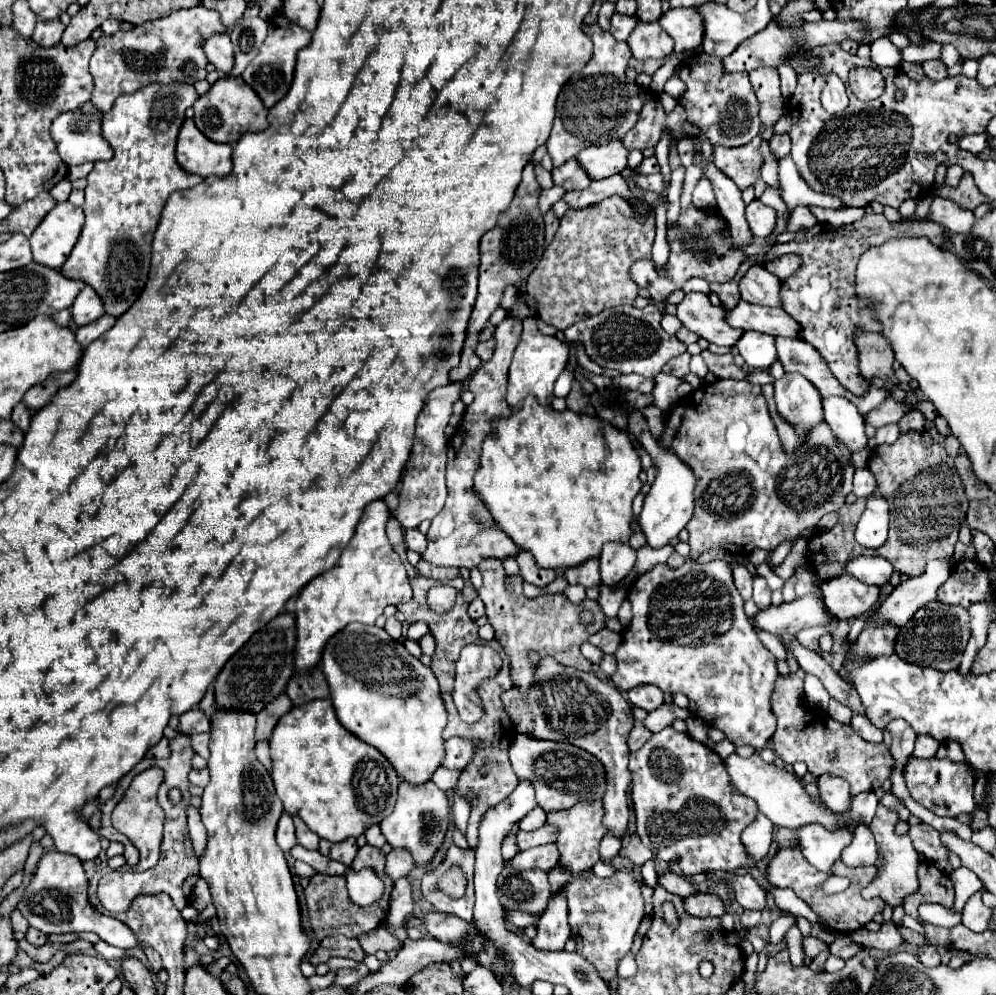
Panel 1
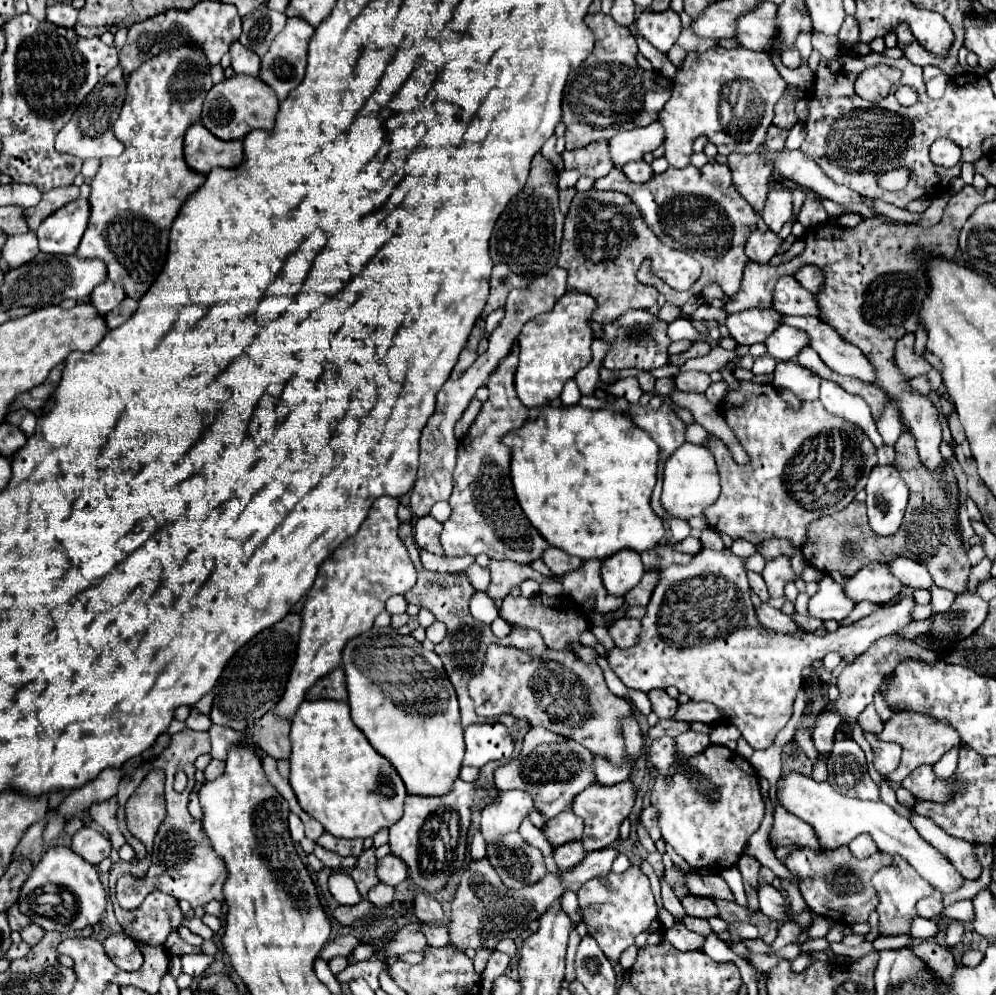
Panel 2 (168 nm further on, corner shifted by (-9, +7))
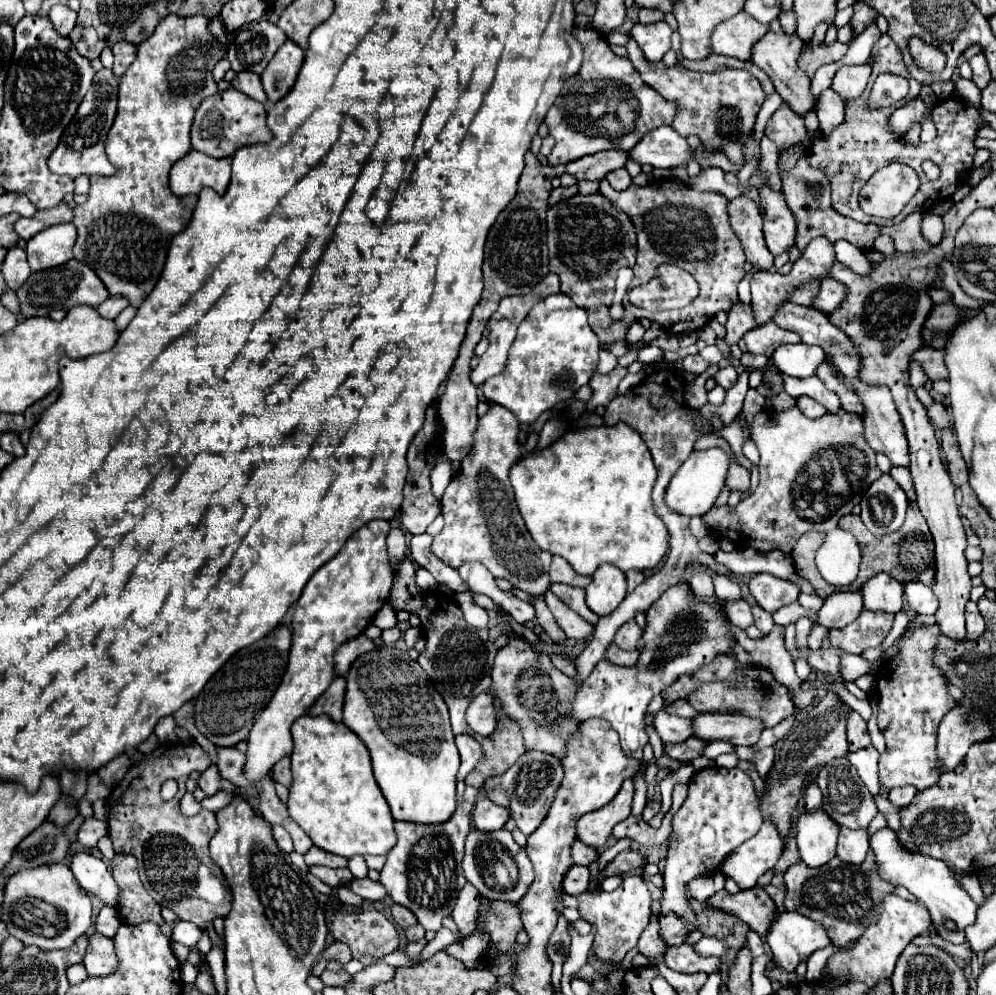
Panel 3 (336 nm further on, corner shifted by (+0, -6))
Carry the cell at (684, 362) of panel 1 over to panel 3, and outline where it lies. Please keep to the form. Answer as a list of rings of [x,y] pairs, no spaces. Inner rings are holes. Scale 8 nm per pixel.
[[[689,355],[689,357],[683,359],[683,369],[685,369],[685,371],[693,371],[695,375],[707,371],[707,367],[709,367],[709,363],[703,361],[701,355]]]

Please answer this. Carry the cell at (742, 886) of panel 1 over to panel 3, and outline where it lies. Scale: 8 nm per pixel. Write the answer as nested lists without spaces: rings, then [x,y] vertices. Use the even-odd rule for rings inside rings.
[[[781,911],[767,933],[767,943],[773,953],[773,963],[791,973],[817,949],[831,945],[831,939],[821,923],[805,919],[805,915],[795,911]]]

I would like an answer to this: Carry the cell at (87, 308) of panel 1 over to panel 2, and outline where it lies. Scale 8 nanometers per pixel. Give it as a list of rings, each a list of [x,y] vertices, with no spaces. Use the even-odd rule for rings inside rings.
[[[110,280],[98,284],[90,294],[90,304],[98,310],[98,314],[112,312],[122,300],[124,300],[122,286],[118,286],[118,282],[110,282]]]

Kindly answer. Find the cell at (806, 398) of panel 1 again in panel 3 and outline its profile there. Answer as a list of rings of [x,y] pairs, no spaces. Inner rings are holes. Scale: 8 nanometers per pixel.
[[[799,397],[797,399],[797,407],[803,411],[803,415],[807,417],[821,417],[827,413],[827,409],[823,405],[819,405],[817,401],[809,399],[809,397]]]

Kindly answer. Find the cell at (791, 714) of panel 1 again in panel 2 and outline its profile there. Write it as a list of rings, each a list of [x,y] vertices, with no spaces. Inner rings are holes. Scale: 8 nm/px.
[[[896,712],[884,726],[884,732],[876,736],[878,740],[894,740],[902,746],[902,758],[900,758],[900,766],[886,774],[886,780],[890,782],[902,782],[914,768],[922,766],[922,764],[936,764],[940,760],[940,756],[944,752],[948,752],[954,746],[960,746],[962,740],[958,738],[956,730],[950,730],[950,726],[946,726],[946,722],[934,722],[930,718],[926,718],[924,714],[918,712]]]

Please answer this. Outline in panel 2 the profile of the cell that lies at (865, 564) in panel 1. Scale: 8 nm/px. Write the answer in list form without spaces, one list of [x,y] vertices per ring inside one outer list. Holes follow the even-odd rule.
[[[896,556],[894,560],[890,560],[888,570],[904,586],[910,586],[910,588],[930,588],[934,584],[926,568],[922,568],[918,562],[912,562],[910,558],[904,558],[904,556]]]

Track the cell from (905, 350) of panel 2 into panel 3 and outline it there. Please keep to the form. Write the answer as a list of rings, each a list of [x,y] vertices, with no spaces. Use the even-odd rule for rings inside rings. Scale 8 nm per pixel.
[[[933,347],[919,349],[919,361],[925,367],[925,373],[927,373],[927,377],[931,381],[949,379],[949,371],[945,367],[945,351],[943,349],[933,349]]]

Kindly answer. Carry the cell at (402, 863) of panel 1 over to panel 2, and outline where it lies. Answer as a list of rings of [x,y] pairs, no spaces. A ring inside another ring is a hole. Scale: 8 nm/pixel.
[[[388,854],[382,860],[378,860],[376,874],[378,874],[380,882],[384,882],[388,886],[398,886],[400,882],[404,882],[408,878],[408,866],[394,854]]]

